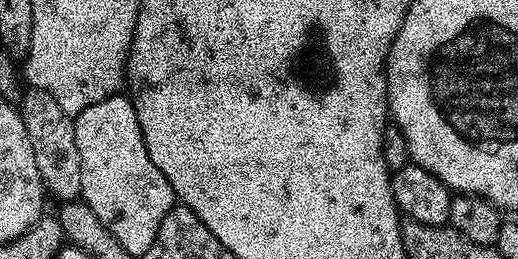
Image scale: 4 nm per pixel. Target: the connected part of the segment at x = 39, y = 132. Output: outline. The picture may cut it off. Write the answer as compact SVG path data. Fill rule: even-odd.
M29 88L18 108L26 123L26 135L30 135L30 147L34 147L34 163L38 163L38 175L42 175L45 190L60 203L77 200L82 191L82 163L74 139L74 119L58 107L54 95L45 89Z

